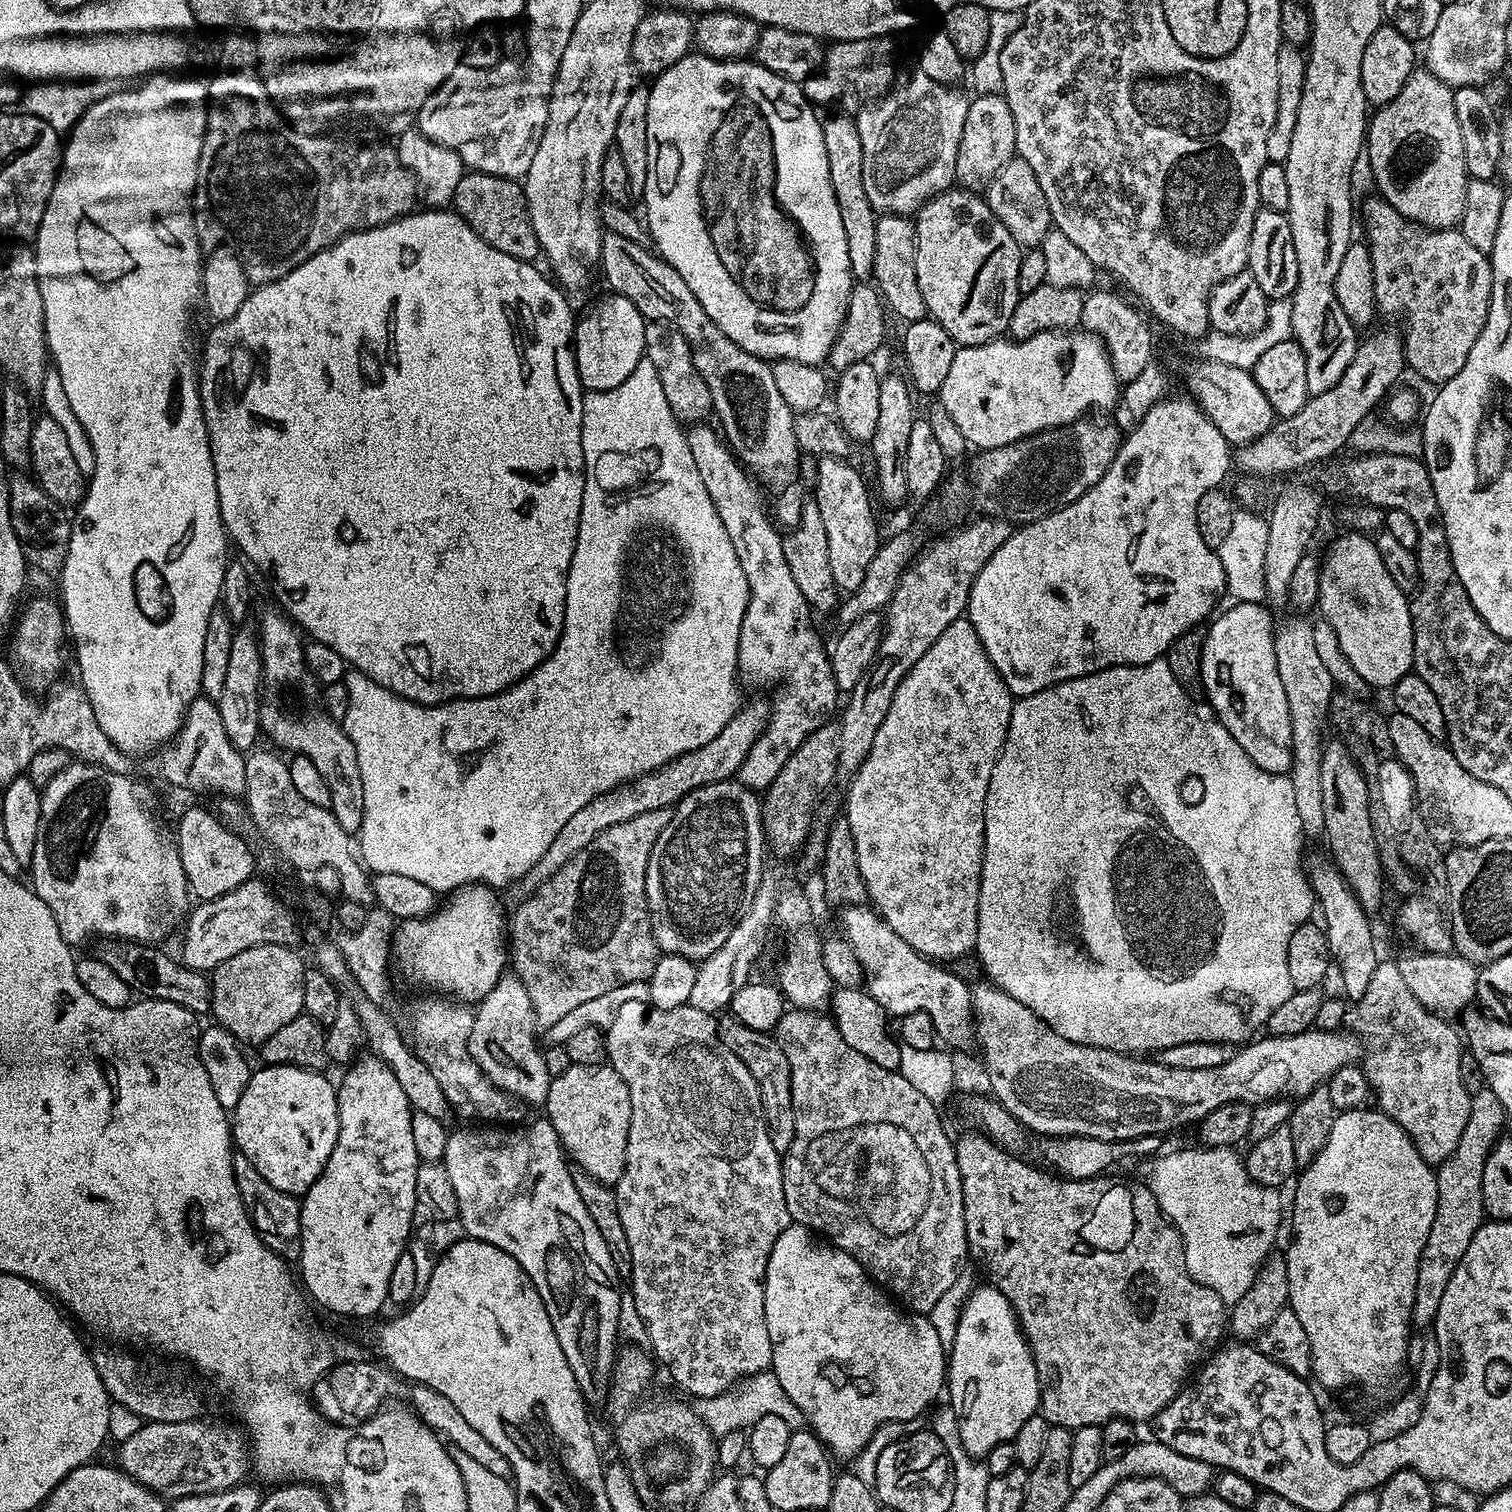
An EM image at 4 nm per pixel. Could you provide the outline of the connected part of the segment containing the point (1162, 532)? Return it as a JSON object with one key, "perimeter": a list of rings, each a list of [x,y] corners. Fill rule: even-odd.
{"perimeter":[[[1184,394],[1174,397],[1173,400],[1160,399],[1135,426],[1137,428],[1129,436],[1127,433],[1123,437],[1118,454],[1106,470],[1106,474],[1102,474],[1102,478],[1098,478],[1098,482],[1090,486],[1086,494],[1082,494],[1082,498],[1070,502],[1057,512],[1051,512],[1030,524],[1017,527],[1012,537],[1002,542],[998,550],[994,550],[994,554],[986,562],[986,566],[982,566],[972,584],[966,618],[972,623],[974,630],[978,630],[978,638],[990,662],[998,670],[1002,682],[1006,682],[1006,686],[1012,691],[1013,697],[1038,694],[1044,688],[1067,680],[1086,678],[1092,672],[1103,672],[1118,664],[1153,663],[1161,659],[1171,644],[1184,632],[1193,631],[1200,623],[1203,625],[1213,615],[1212,607],[1215,606],[1216,599],[1225,591],[1222,562],[1214,549],[1202,542],[1202,534],[1198,534],[1196,515],[1198,498],[1202,498],[1206,490],[1221,487],[1225,483],[1223,480],[1228,467],[1233,467],[1234,456],[1228,440],[1222,438],[1218,426],[1210,422],[1210,418],[1196,405],[1195,400]]]}

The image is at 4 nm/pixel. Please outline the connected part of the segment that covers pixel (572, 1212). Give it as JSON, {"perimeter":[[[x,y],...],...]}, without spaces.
{"perimeter":[[[540,1118],[533,1124],[527,1124],[525,1123],[523,1126],[480,1126],[477,1127],[480,1128],[477,1132],[453,1131],[446,1142],[442,1167],[450,1178],[450,1186],[454,1186],[454,1198],[458,1198],[458,1210],[460,1211],[458,1219],[465,1233],[471,1239],[498,1246],[498,1250],[510,1254],[510,1258],[514,1258],[518,1262],[518,1266],[522,1266],[522,1270],[526,1270],[530,1282],[534,1282],[534,1286],[546,1306],[546,1314],[550,1314],[550,1322],[554,1322],[554,1334],[558,1334],[558,1343],[562,1345],[562,1354],[566,1354],[566,1362],[570,1362],[570,1370],[574,1370],[574,1378],[578,1382],[580,1393],[584,1395],[585,1401],[589,1405],[603,1405],[608,1398],[608,1388],[612,1384],[612,1371],[618,1355],[616,1331],[620,1328],[620,1292],[612,1285],[612,1276],[617,1275],[614,1258],[610,1254],[610,1250],[606,1250],[606,1242],[602,1242],[602,1234],[598,1234],[598,1226],[594,1226],[594,1218],[590,1218],[590,1214],[586,1214],[586,1205],[583,1204],[582,1198],[578,1198],[578,1190],[572,1181],[572,1168],[566,1159],[565,1150],[560,1144],[554,1126],[547,1118]]]}

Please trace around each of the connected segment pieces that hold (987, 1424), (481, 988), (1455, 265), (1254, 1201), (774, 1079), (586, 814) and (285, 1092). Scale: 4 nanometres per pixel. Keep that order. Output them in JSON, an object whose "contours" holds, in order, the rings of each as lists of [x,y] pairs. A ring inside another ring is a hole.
{"contours":[[[[976,1288],[968,1296],[960,1317],[956,1320],[956,1333],[950,1336],[950,1351],[946,1356],[946,1396],[954,1414],[958,1414],[958,1434],[969,1456],[983,1458],[994,1446],[1006,1444],[1016,1437],[1026,1418],[1037,1415],[1040,1406],[1038,1370],[1028,1345],[1028,1339],[1020,1329],[1016,1311],[997,1288]]],[[[481,882],[479,884],[461,884],[447,897],[448,901],[426,916],[416,920],[405,920],[400,929],[392,936],[391,955],[394,964],[408,980],[416,984],[425,984],[428,988],[437,988],[437,993],[453,992],[453,997],[464,1002],[479,1002],[494,990],[494,986],[505,975],[510,952],[506,947],[506,912],[500,906],[497,889]]],[[[1375,198],[1364,208],[1364,220],[1368,223],[1366,245],[1369,256],[1374,262],[1388,260],[1384,264],[1384,280],[1392,288],[1400,288],[1400,300],[1408,315],[1408,325],[1402,328],[1404,337],[1404,359],[1407,367],[1412,368],[1432,386],[1444,384],[1470,358],[1470,349],[1478,342],[1478,334],[1486,326],[1492,297],[1492,262],[1482,250],[1470,246],[1466,238],[1456,228],[1421,228],[1413,220],[1408,220],[1390,202]]],[[[1195,1147],[1157,1155],[1151,1161],[1152,1169],[1148,1172],[1146,1185],[1182,1238],[1190,1275],[1196,1272],[1196,1276],[1200,1276],[1199,1284],[1206,1287],[1212,1284],[1209,1289],[1220,1295],[1220,1284],[1224,1284],[1224,1280],[1249,1280],[1253,1284],[1264,1261],[1273,1255],[1275,1248],[1272,1247],[1280,1232],[1281,1193],[1254,1182],[1236,1148]]],[[[731,1014],[721,1015],[719,1020],[718,1039],[731,1052],[738,1054],[738,1058],[742,1058],[742,1062],[746,1062],[750,1074],[754,1074],[754,1082],[758,1082],[770,1143],[773,1144],[774,1150],[778,1150],[781,1154],[788,1152],[794,1142],[796,1131],[794,1130],[794,1106],[790,1090],[790,1062],[786,1062],[786,1054],[782,1054],[775,1035],[752,1030]]],[[[767,699],[752,700],[749,704],[747,701],[732,715],[730,722],[726,722],[726,726],[722,726],[722,730],[717,736],[710,738],[710,742],[706,746],[682,754],[677,760],[671,760],[669,764],[663,764],[658,770],[647,772],[644,776],[639,776],[637,780],[630,780],[626,784],[621,784],[619,788],[610,790],[606,794],[594,798],[586,806],[582,806],[582,810],[577,810],[571,818],[566,818],[566,826],[562,826],[562,830],[558,830],[558,838],[554,838],[554,842],[550,842],[546,854],[542,854],[540,861],[523,876],[523,886],[528,887],[528,890],[539,888],[544,881],[549,880],[554,874],[558,874],[558,870],[562,870],[562,866],[566,862],[570,862],[570,858],[574,858],[574,854],[586,850],[586,846],[590,846],[592,839],[602,830],[610,830],[610,826],[618,826],[618,822],[630,822],[630,818],[638,818],[638,814],[646,814],[650,810],[672,808],[679,804],[682,798],[686,798],[691,792],[698,790],[704,784],[733,779],[739,773],[742,762],[746,762],[746,754],[750,754],[750,746],[754,746],[754,742],[758,742],[762,730],[768,725],[769,711],[770,704]]],[[[285,1064],[257,1067],[242,1099],[230,1116],[232,1138],[239,1155],[250,1158],[250,1162],[254,1162],[254,1170],[258,1170],[258,1174],[262,1174],[270,1186],[297,1198],[303,1197],[324,1172],[340,1133],[337,1085],[333,1081],[331,1084],[326,1077],[324,1072],[312,1072],[309,1068],[295,1068]]]]}

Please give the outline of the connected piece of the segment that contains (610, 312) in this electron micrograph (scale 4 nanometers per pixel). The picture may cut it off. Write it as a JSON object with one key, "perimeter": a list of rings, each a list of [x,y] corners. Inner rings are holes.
{"perimeter":[[[607,293],[580,321],[573,331],[573,352],[579,380],[587,391],[605,392],[614,389],[630,376],[642,360],[645,348],[645,326],[647,321],[634,302],[624,295]]]}

